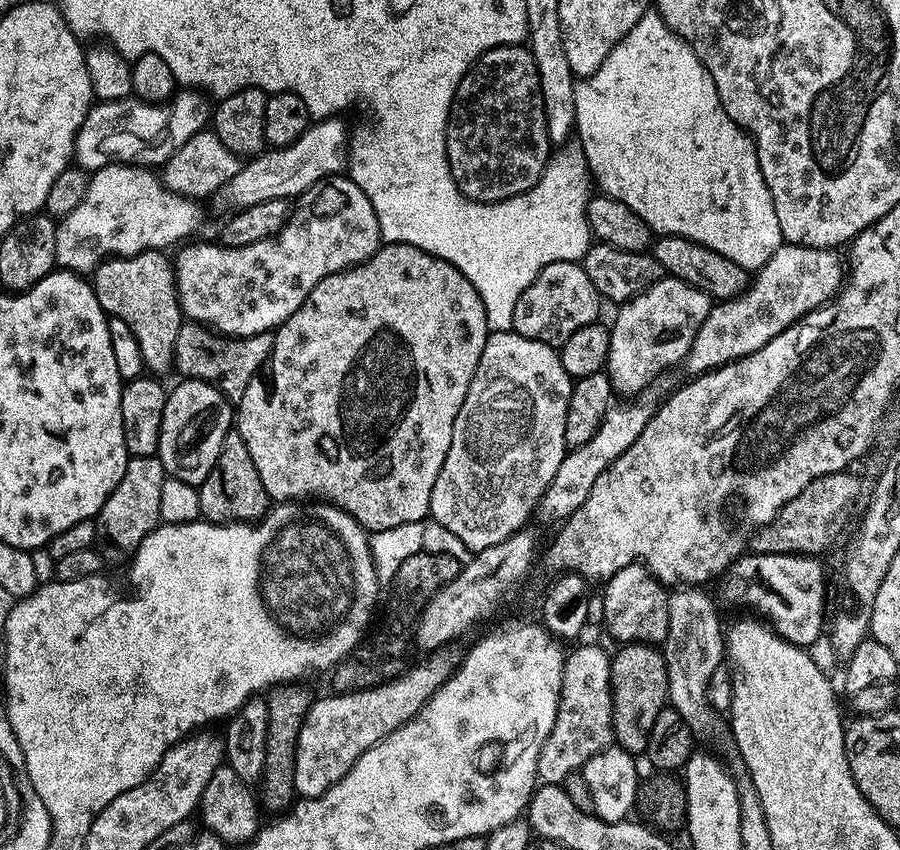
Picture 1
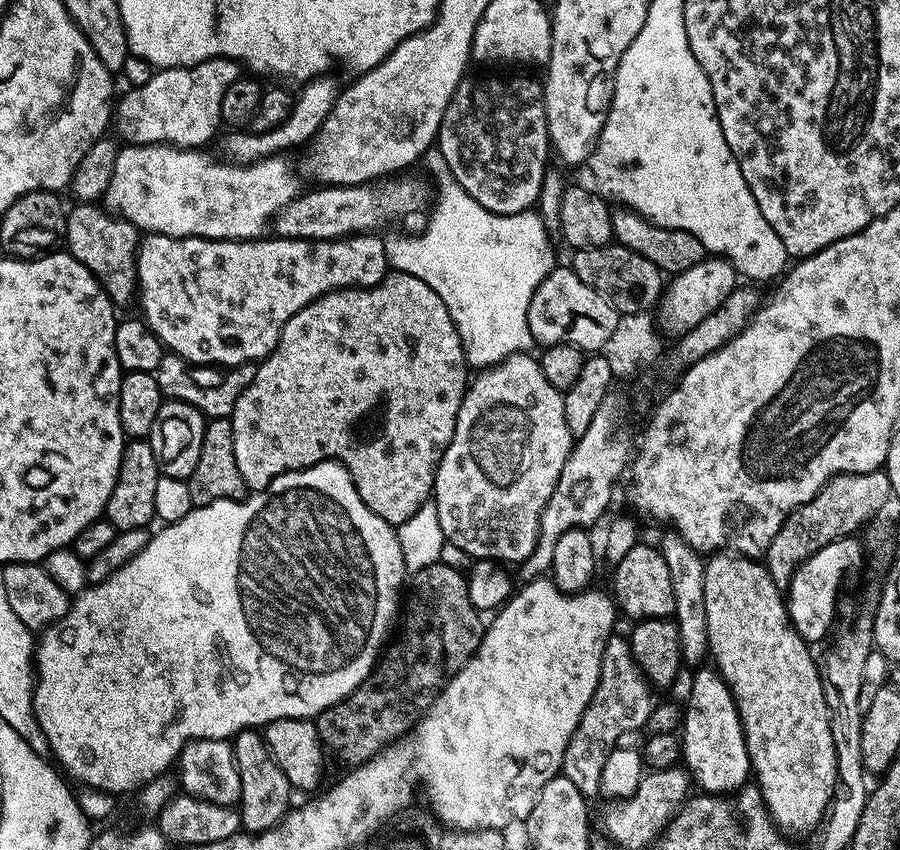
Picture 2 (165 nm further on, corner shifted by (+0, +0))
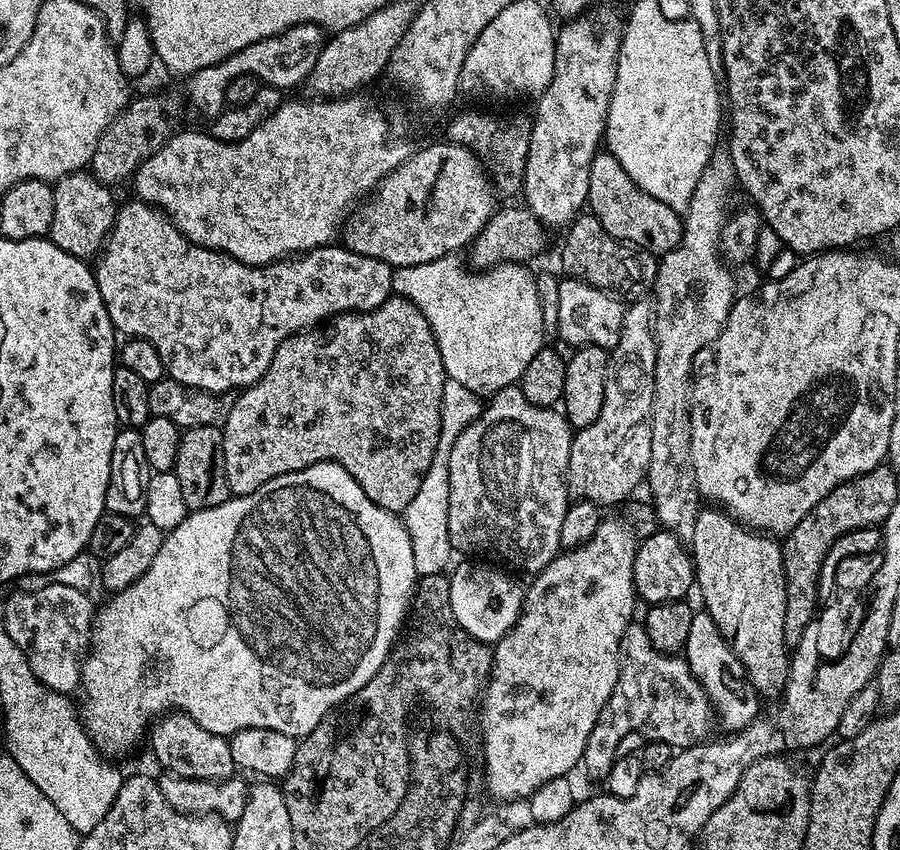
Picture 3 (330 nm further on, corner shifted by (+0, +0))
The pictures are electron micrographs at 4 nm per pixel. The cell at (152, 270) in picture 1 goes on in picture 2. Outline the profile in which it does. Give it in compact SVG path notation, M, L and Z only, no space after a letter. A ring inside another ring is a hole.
M80 202L77 208L67 209L66 251L82 266L94 274L102 285L105 294L111 298L113 305L121 306L128 299L137 295L136 286L136 249L140 247L142 233L130 221L122 219L96 202Z

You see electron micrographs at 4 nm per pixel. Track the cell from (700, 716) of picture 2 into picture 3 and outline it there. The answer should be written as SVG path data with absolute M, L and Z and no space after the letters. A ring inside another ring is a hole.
M693 611L690 634L686 634L686 646L682 655L688 661L692 676L708 695L708 702L718 717L718 724L725 728L725 733L741 731L757 720L762 712L761 697L748 679L748 671L734 654L728 639L718 630L718 626L714 626L714 618L710 618L708 612Z

